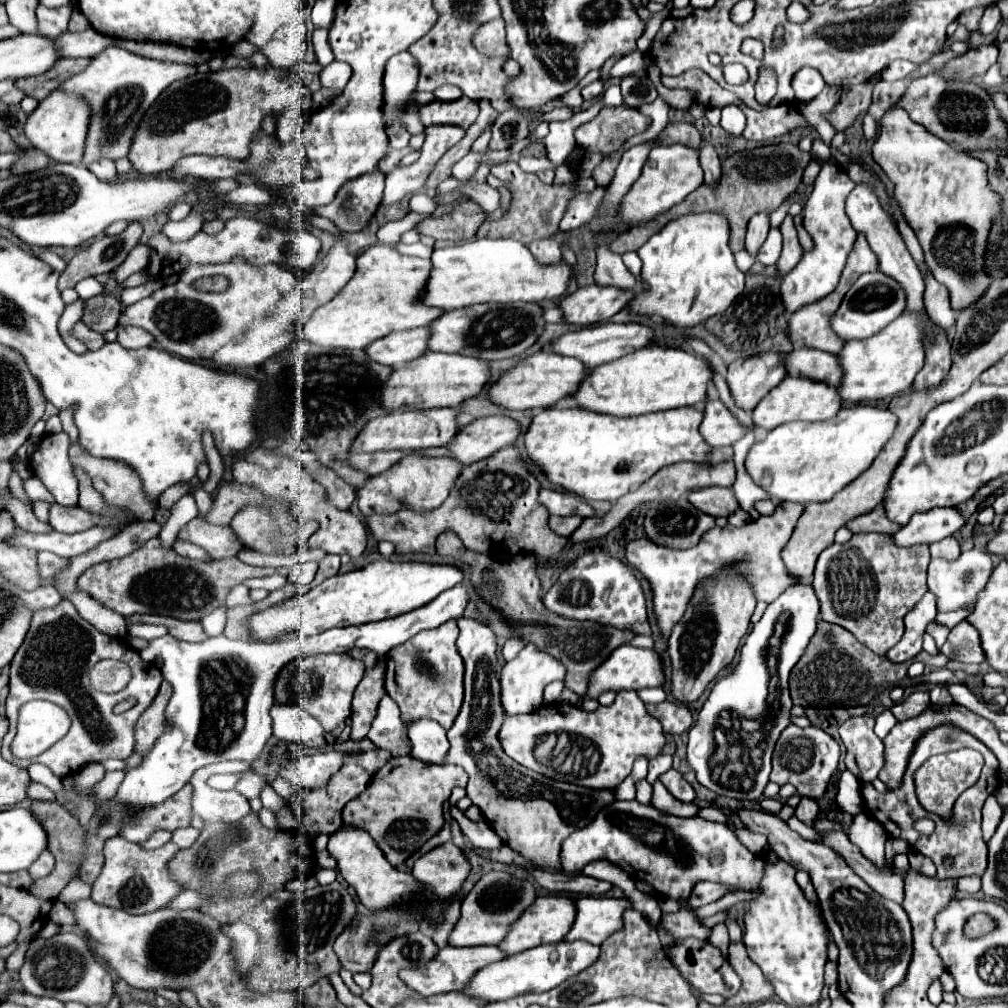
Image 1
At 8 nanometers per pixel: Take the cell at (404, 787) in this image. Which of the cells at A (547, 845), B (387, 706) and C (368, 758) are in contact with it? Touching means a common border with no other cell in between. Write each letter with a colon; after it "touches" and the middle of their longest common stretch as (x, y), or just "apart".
A: touches (463, 769)
B: touches (400, 755)
C: touches (382, 765)

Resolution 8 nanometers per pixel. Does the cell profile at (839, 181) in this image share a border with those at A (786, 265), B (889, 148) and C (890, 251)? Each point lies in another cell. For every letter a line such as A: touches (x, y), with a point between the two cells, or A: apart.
A: touches (794, 265)
B: apart
C: touches (846, 213)

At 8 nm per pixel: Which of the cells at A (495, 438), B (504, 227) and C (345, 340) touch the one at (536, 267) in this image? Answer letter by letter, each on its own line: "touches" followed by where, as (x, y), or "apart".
A: apart
B: touches (504, 238)
C: touches (425, 290)

